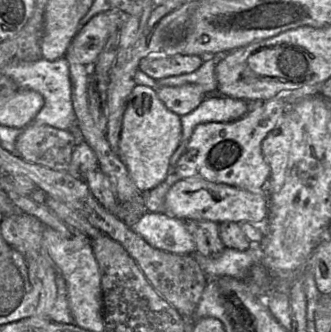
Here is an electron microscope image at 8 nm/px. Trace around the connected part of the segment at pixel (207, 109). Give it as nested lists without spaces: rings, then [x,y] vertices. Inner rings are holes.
[[[209,93],[201,104],[192,112],[181,116],[182,139],[171,157],[171,167],[175,166],[179,157],[186,151],[188,142],[195,127],[201,123],[229,123],[245,116],[249,111],[246,100]]]

